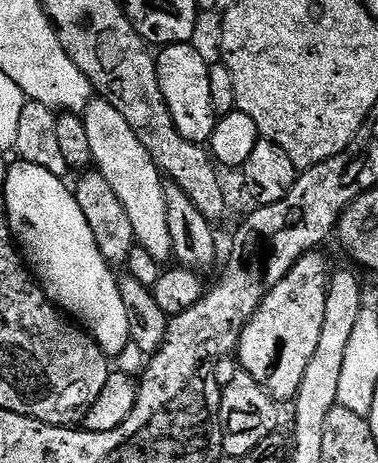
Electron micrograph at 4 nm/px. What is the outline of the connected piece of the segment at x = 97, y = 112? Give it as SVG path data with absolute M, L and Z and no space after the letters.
M103 98L91 100L81 118L88 132L93 165L97 173L102 174L108 184L112 184L120 204L124 204L124 212L128 212L128 221L132 223L135 243L147 249L152 259L159 264L171 261L174 249L172 235L168 232L168 204L162 171L152 156L148 156L144 144L136 140L136 132L128 128L128 120L124 120L124 116L120 116L120 112L116 112L116 108L112 108L112 104Z

